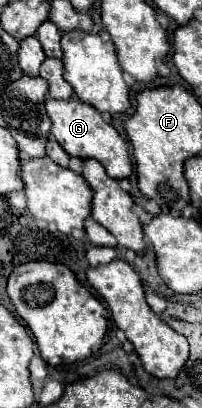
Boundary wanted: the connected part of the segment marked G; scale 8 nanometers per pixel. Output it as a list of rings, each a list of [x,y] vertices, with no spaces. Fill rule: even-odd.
[[[47,98],[45,108],[47,108],[47,114],[53,122],[51,134],[55,136],[55,140],[61,144],[61,148],[69,156],[79,158],[79,160],[89,160],[89,158],[99,160],[105,166],[107,174],[115,180],[123,180],[123,178],[131,176],[133,162],[129,156],[127,142],[119,136],[119,132],[109,122],[103,120],[103,116],[93,106],[79,102],[77,98],[71,98],[65,102],[57,102],[53,98]]]

